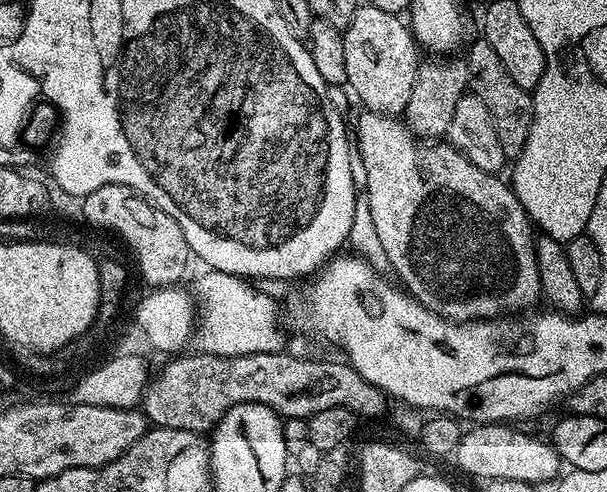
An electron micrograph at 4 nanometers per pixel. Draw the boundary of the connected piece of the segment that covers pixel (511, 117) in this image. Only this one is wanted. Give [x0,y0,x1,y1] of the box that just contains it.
[463,39,532,159]

